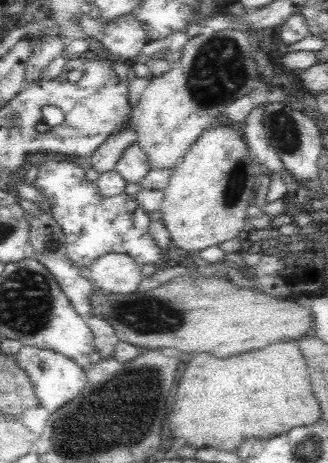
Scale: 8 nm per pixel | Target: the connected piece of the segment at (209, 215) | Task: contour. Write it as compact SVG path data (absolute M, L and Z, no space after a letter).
M217 125L203 131L186 152L180 166L174 167L168 186L164 189L161 220L169 232L171 243L186 253L198 255L204 249L219 247L222 242L245 237L249 228L247 208L254 200L258 176L253 169L255 160L248 151L238 127Z

